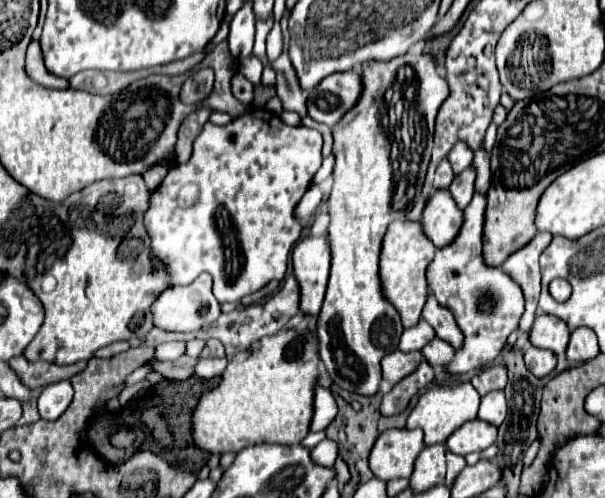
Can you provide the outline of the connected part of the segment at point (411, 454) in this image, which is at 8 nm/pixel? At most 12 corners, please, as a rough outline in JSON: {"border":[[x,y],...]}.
{"border":[[421,428],[387,430],[369,456],[383,482],[409,478],[425,442]]}

